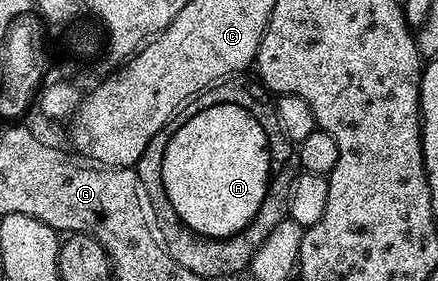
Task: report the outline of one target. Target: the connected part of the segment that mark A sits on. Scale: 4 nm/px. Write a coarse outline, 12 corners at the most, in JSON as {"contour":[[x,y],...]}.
{"contour":[[210,106],[166,146],[162,178],[201,238],[238,234],[274,169],[249,109]]}

